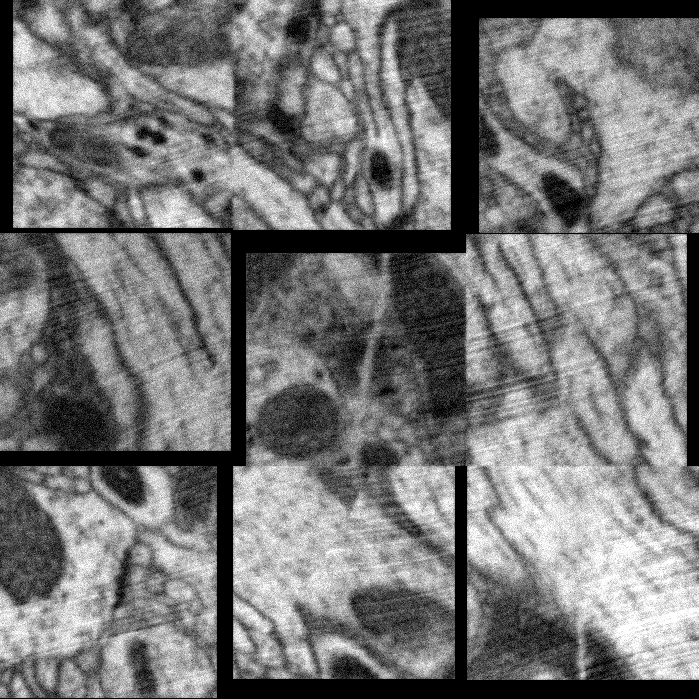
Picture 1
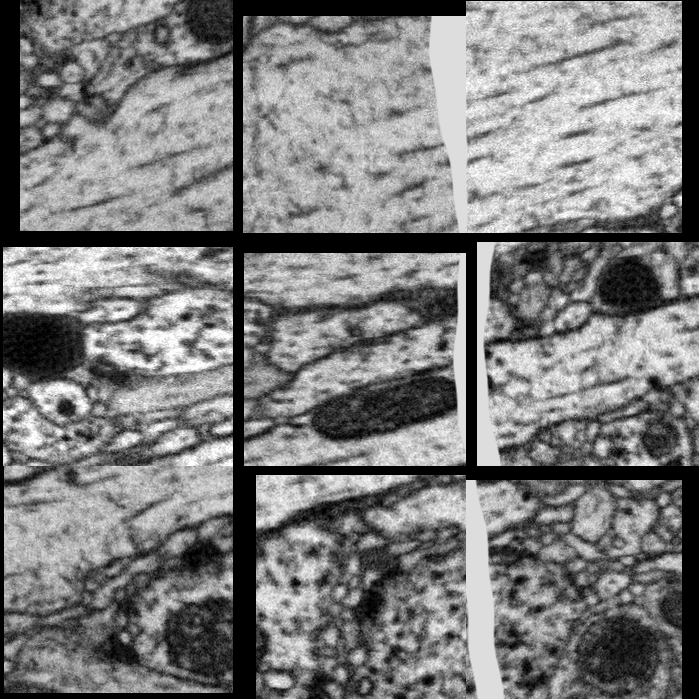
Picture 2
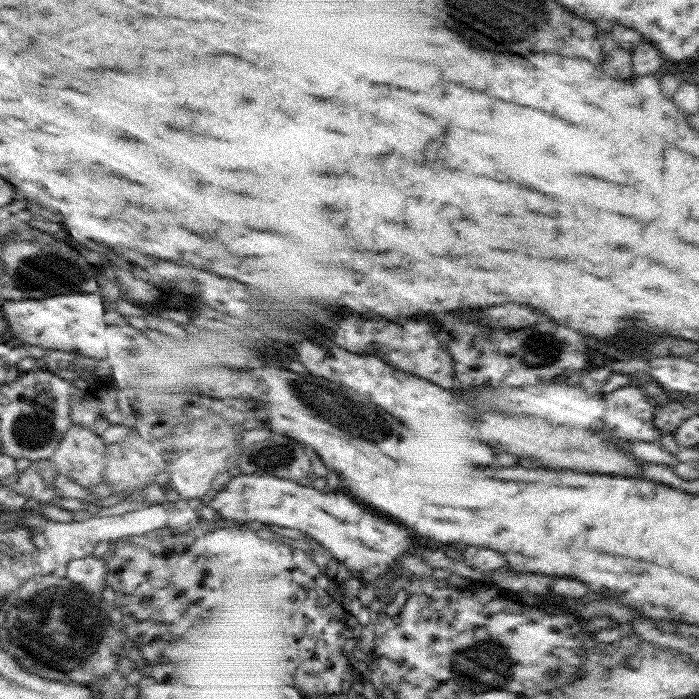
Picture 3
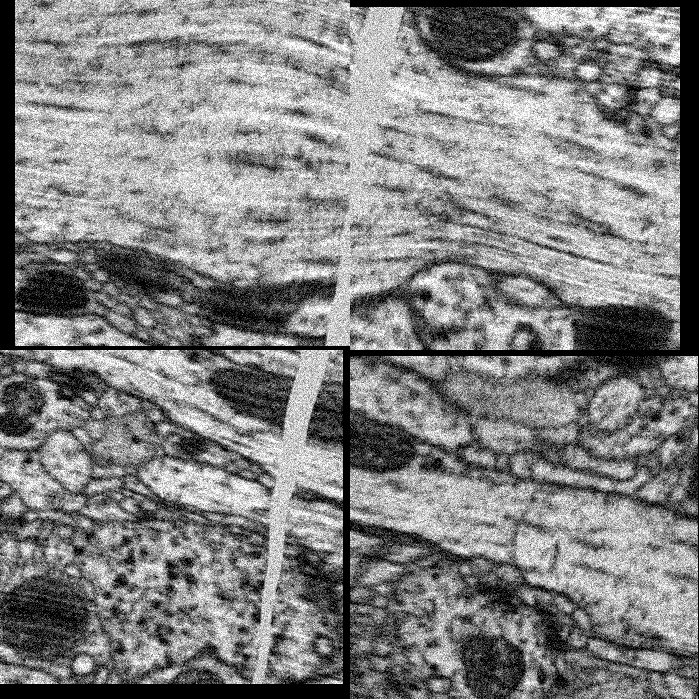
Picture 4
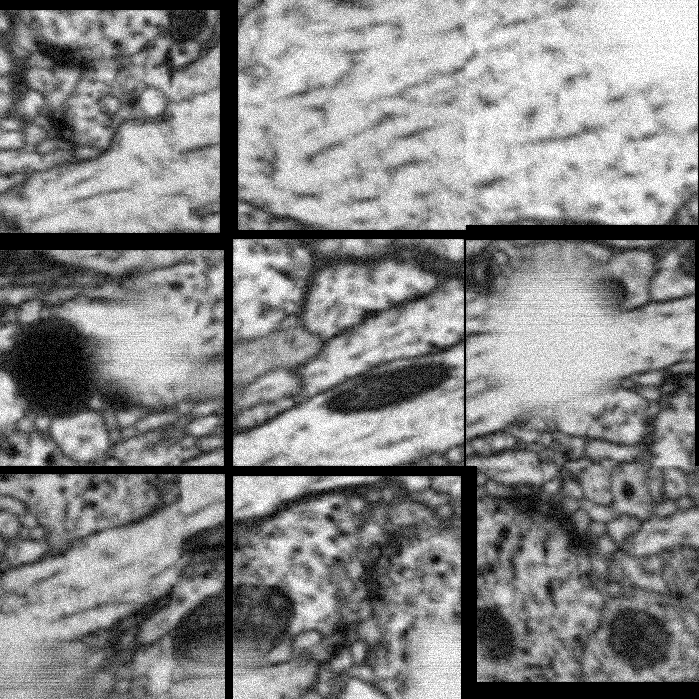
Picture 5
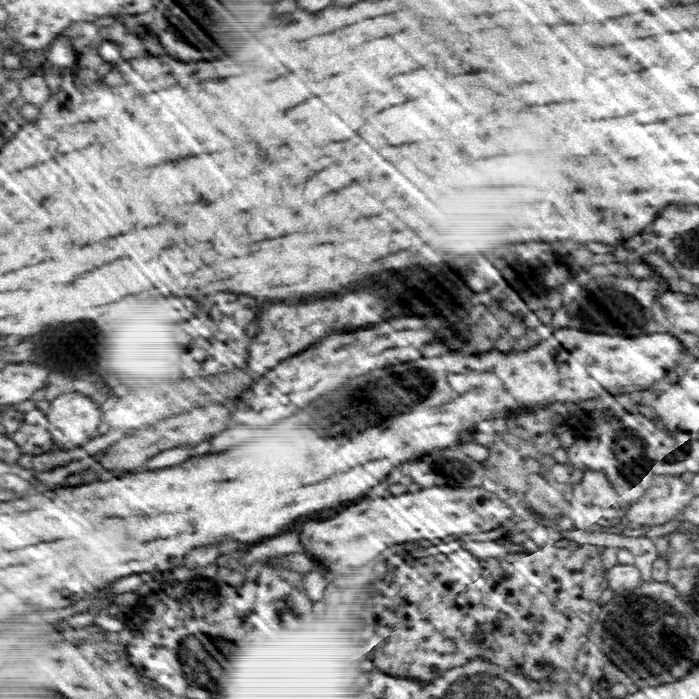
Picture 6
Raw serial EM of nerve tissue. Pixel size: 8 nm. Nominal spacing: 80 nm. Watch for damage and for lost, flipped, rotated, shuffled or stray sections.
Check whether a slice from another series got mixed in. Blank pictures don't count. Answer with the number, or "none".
1

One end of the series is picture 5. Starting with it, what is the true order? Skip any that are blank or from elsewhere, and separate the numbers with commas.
5, 2, 4, 6, 3

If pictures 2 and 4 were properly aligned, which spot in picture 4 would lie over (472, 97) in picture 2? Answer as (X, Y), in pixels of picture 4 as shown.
(214, 79)

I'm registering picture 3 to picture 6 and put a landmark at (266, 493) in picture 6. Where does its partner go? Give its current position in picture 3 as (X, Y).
(428, 503)

